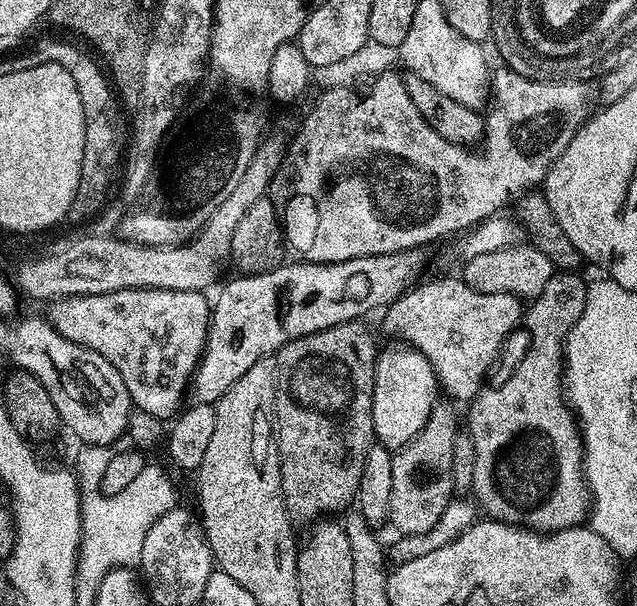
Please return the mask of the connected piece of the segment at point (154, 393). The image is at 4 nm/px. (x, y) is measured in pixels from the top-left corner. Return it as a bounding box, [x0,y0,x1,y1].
[50,288,210,418]

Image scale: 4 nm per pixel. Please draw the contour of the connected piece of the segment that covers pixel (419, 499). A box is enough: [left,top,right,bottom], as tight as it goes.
[386,405,456,534]

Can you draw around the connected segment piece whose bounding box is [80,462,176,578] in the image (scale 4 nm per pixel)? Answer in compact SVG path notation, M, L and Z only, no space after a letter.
M147 463L136 478L114 495L95 494L81 505L80 554L88 560L94 558L94 570L102 577L115 567L131 567L141 556L142 544L150 526L162 513L174 505L174 488L165 470L158 464Z

